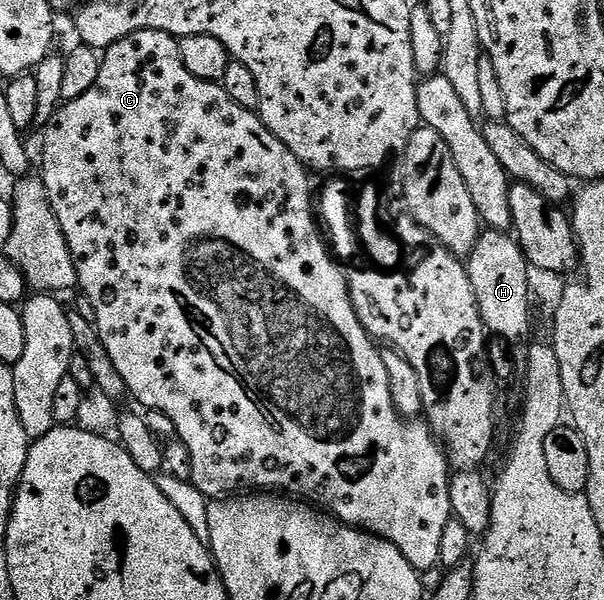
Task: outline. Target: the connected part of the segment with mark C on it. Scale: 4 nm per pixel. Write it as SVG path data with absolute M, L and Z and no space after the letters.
M139 31L130 37L122 37L122 41L106 48L98 69L98 81L94 81L94 86L91 89L86 89L86 93L82 93L82 97L60 103L56 112L53 113L52 120L42 128L42 135L44 135L44 144L40 147L40 159L38 155L38 171L40 167L39 174L43 178L48 200L58 217L58 225L62 225L66 245L70 249L72 259L76 262L76 283L78 287L81 287L82 295L89 298L90 304L94 307L95 324L102 337L102 345L106 345L106 353L110 353L110 361L114 361L114 369L118 369L118 373L122 373L122 381L128 386L128 395L131 398L136 398L142 406L149 407L152 411L161 411L172 422L173 429L180 434L180 439L184 442L189 457L192 458L190 481L193 485L203 495L209 497L224 497L229 493L243 492L245 489L271 489L276 493L287 493L289 496L299 497L301 500L331 513L340 522L347 523L349 527L359 527L373 535L380 536L381 539L390 541L402 553L402 557L406 557L406 561L410 561L410 565L416 571L427 573L432 566L435 568L440 561L438 549L442 546L442 533L449 521L454 518L450 505L450 485L448 484L450 464L445 448L427 422L405 421L396 412L394 397L390 395L390 377L386 373L381 348L378 346L377 340L368 334L362 321L358 321L358 313L354 311L348 288L348 275L345 272L340 272L343 271L341 264L336 262L325 236L323 239L319 229L316 228L317 216L314 214L312 187L308 184L309 172L304 164L298 161L298 157L294 157L294 153L290 153L290 149L286 149L286 145L282 145L282 141L278 141L278 137L274 137L274 133L270 133L270 129L260 120L259 114L250 109L242 109L242 105L237 105L230 97L230 93L226 93L220 83L207 83L194 77L194 73L190 73L190 69L186 69L186 65L182 65L182 53L177 36L167 35L165 31Z

